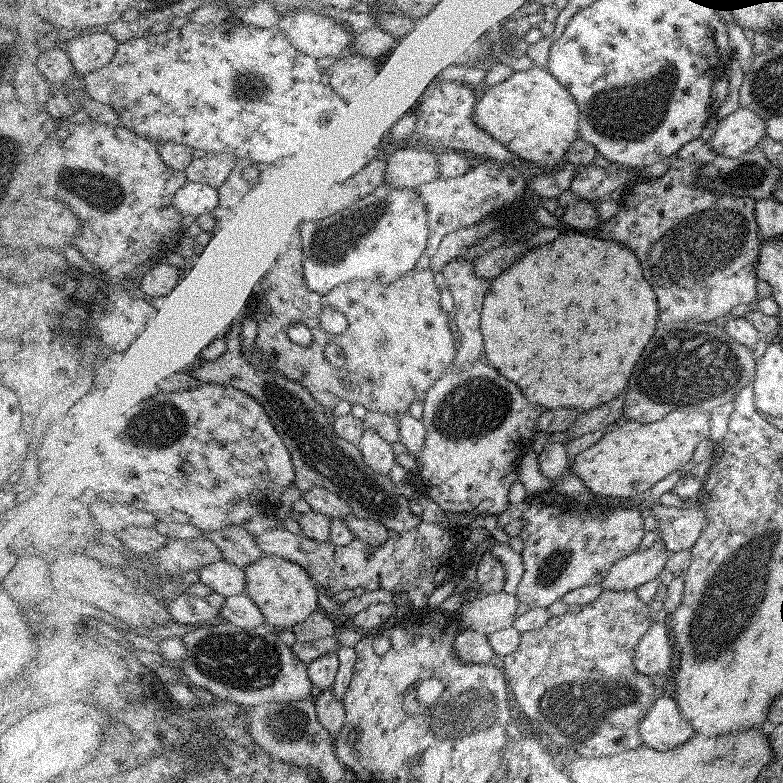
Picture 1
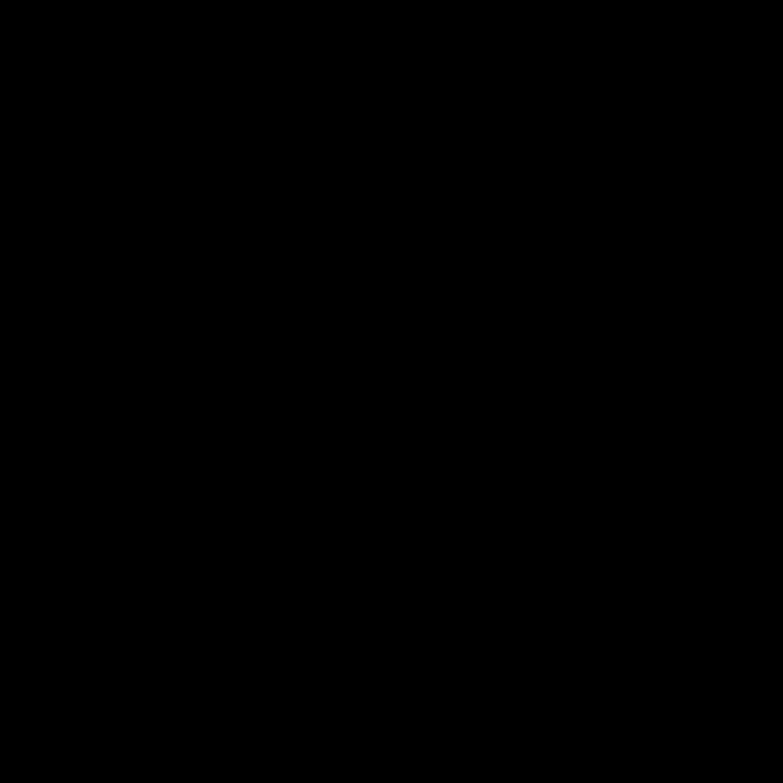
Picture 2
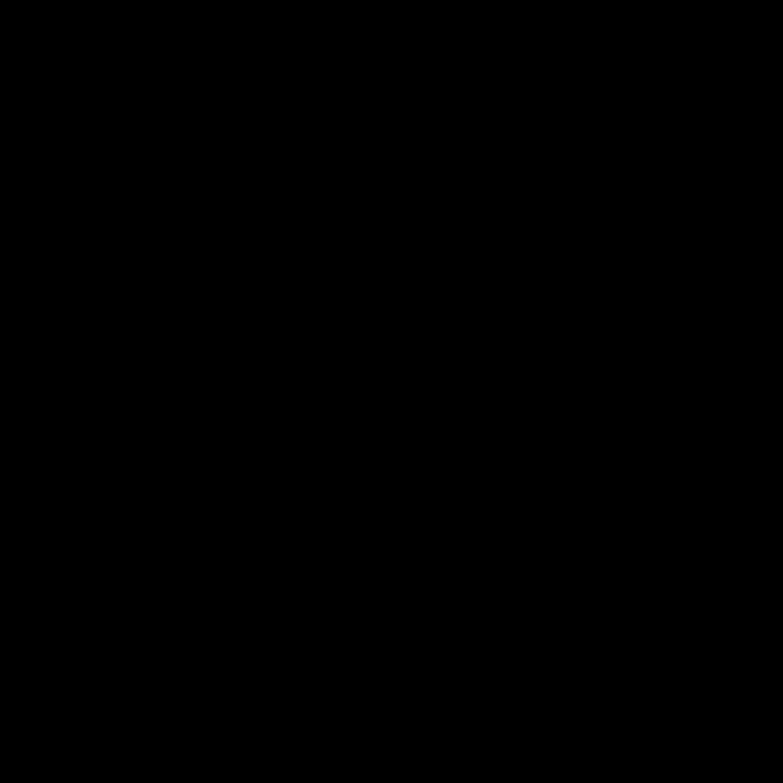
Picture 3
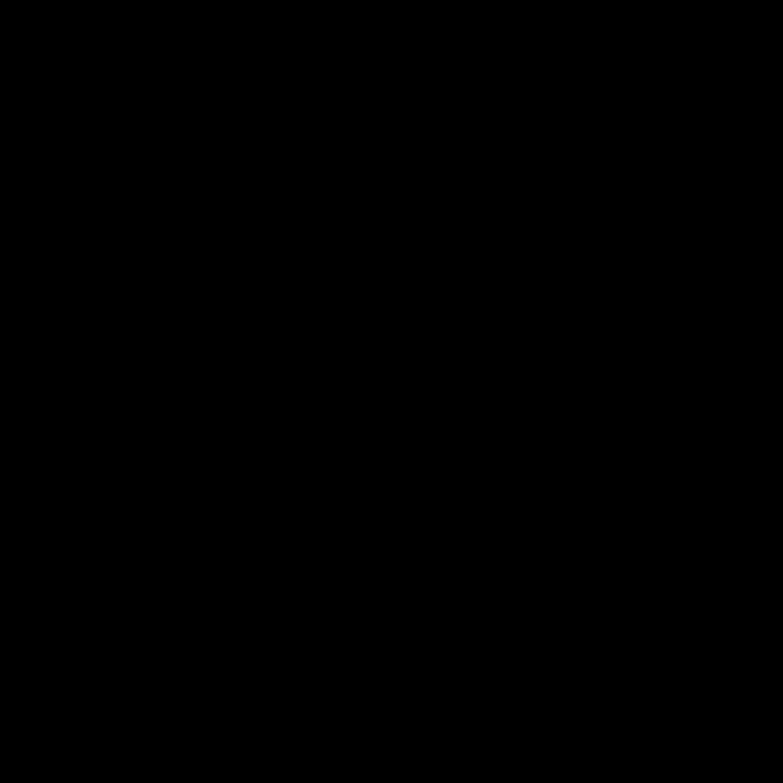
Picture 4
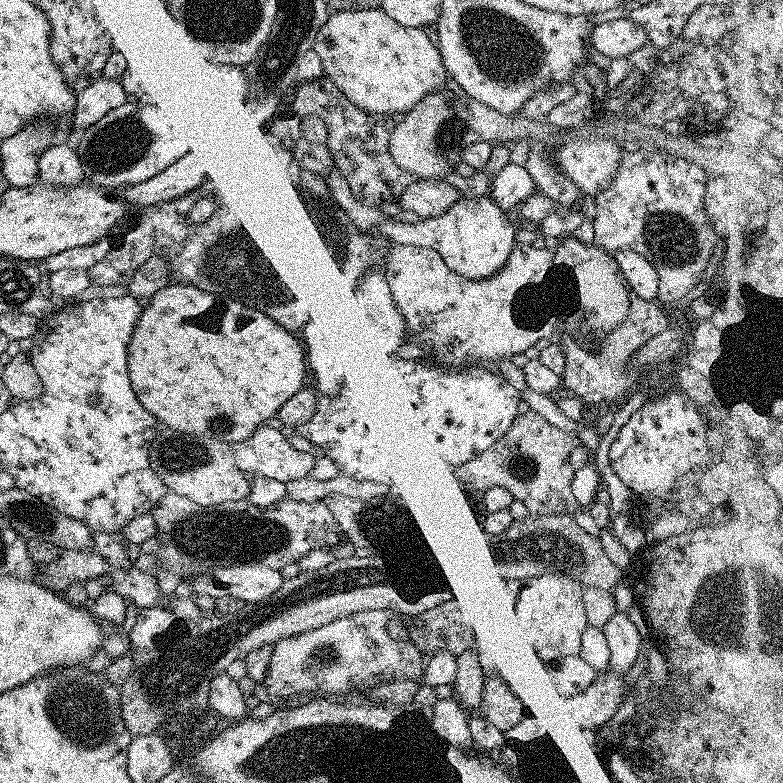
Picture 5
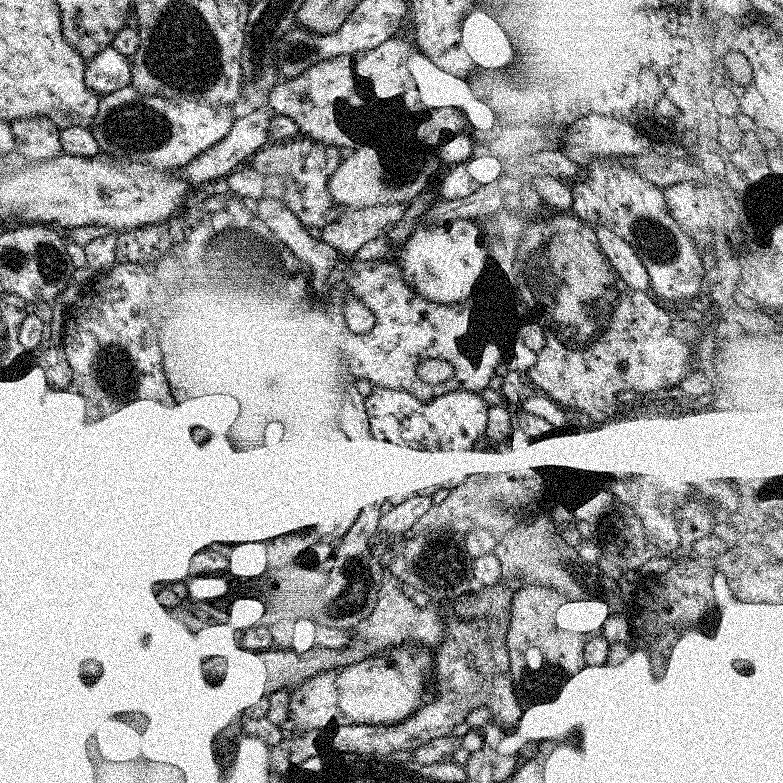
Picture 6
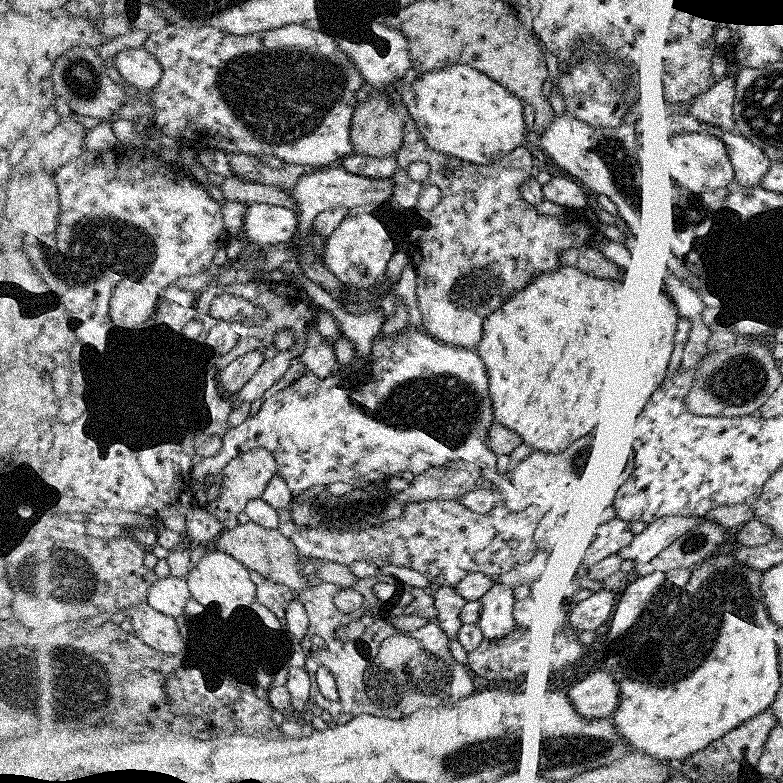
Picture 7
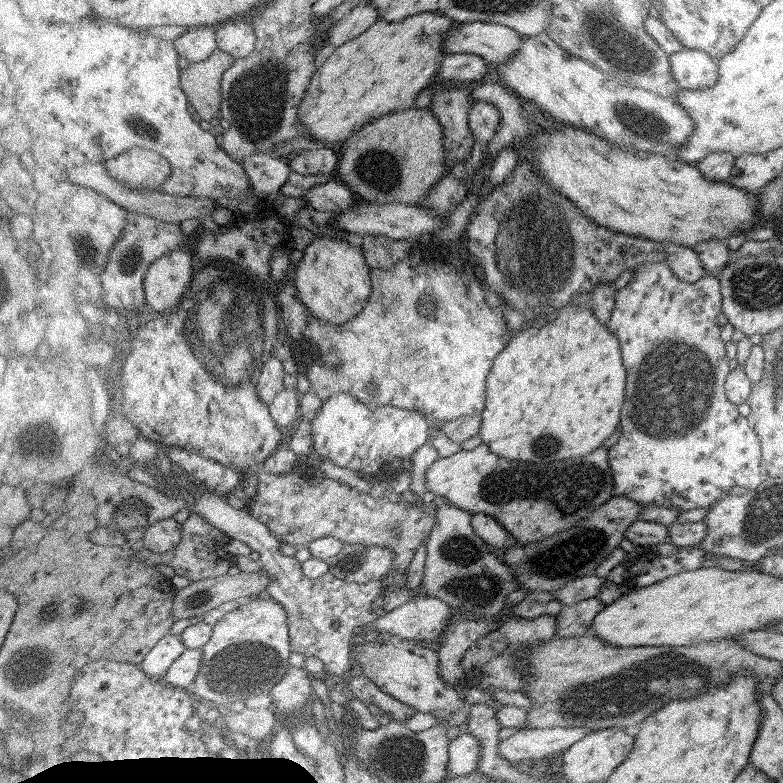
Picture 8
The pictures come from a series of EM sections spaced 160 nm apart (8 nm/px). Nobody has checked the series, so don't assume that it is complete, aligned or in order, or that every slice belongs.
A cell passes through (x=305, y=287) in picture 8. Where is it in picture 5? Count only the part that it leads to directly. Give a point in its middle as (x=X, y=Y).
(x=474, y=238)

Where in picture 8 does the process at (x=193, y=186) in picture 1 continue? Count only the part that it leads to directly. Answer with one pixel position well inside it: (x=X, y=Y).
(x=334, y=196)

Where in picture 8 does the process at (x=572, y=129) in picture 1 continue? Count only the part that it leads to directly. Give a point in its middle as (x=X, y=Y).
(x=372, y=74)

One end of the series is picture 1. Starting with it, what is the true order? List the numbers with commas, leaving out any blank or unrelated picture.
1, 7, 5, 6, 8

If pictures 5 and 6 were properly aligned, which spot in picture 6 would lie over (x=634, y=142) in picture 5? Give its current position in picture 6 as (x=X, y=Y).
(x=604, y=120)

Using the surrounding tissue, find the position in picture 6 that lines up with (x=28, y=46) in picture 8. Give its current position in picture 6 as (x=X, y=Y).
(x=702, y=38)

